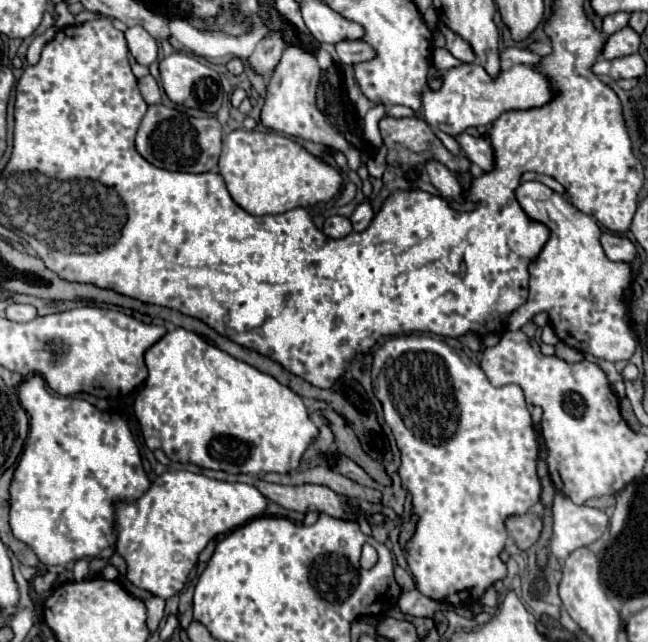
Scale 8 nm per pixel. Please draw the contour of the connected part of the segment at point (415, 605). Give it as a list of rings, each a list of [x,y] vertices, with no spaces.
[[[416,588],[402,592],[400,600],[398,600],[398,608],[402,614],[408,616],[422,616],[422,618],[432,618],[434,620],[434,612],[438,610],[438,602],[430,600],[428,596],[420,594]]]

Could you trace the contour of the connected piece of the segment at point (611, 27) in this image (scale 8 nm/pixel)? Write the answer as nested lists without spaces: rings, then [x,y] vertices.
[[[616,12],[616,14],[610,14],[610,16],[604,18],[602,30],[610,36],[610,34],[622,30],[624,26],[628,26],[628,20],[630,20],[630,14],[628,14],[628,12]]]

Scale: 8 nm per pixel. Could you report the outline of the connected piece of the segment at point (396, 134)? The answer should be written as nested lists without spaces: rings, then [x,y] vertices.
[[[382,118],[380,120],[380,132],[382,132],[382,138],[384,138],[386,148],[388,148],[388,162],[394,162],[394,164],[406,166],[406,168],[416,168],[416,166],[426,164],[430,160],[438,160],[440,164],[444,164],[448,170],[452,170],[456,174],[462,174],[462,172],[470,170],[470,160],[466,156],[450,154],[424,120]]]

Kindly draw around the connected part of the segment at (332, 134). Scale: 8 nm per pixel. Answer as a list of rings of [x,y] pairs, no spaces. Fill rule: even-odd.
[[[288,46],[282,54],[280,64],[276,66],[270,82],[268,82],[268,94],[266,102],[262,106],[260,120],[268,130],[282,132],[294,138],[302,138],[308,142],[324,144],[332,150],[340,150],[348,158],[350,170],[358,170],[360,166],[360,152],[350,148],[350,144],[326,122],[324,114],[316,108],[316,86],[320,80],[320,68],[316,62],[316,56],[306,52],[300,46]]]

